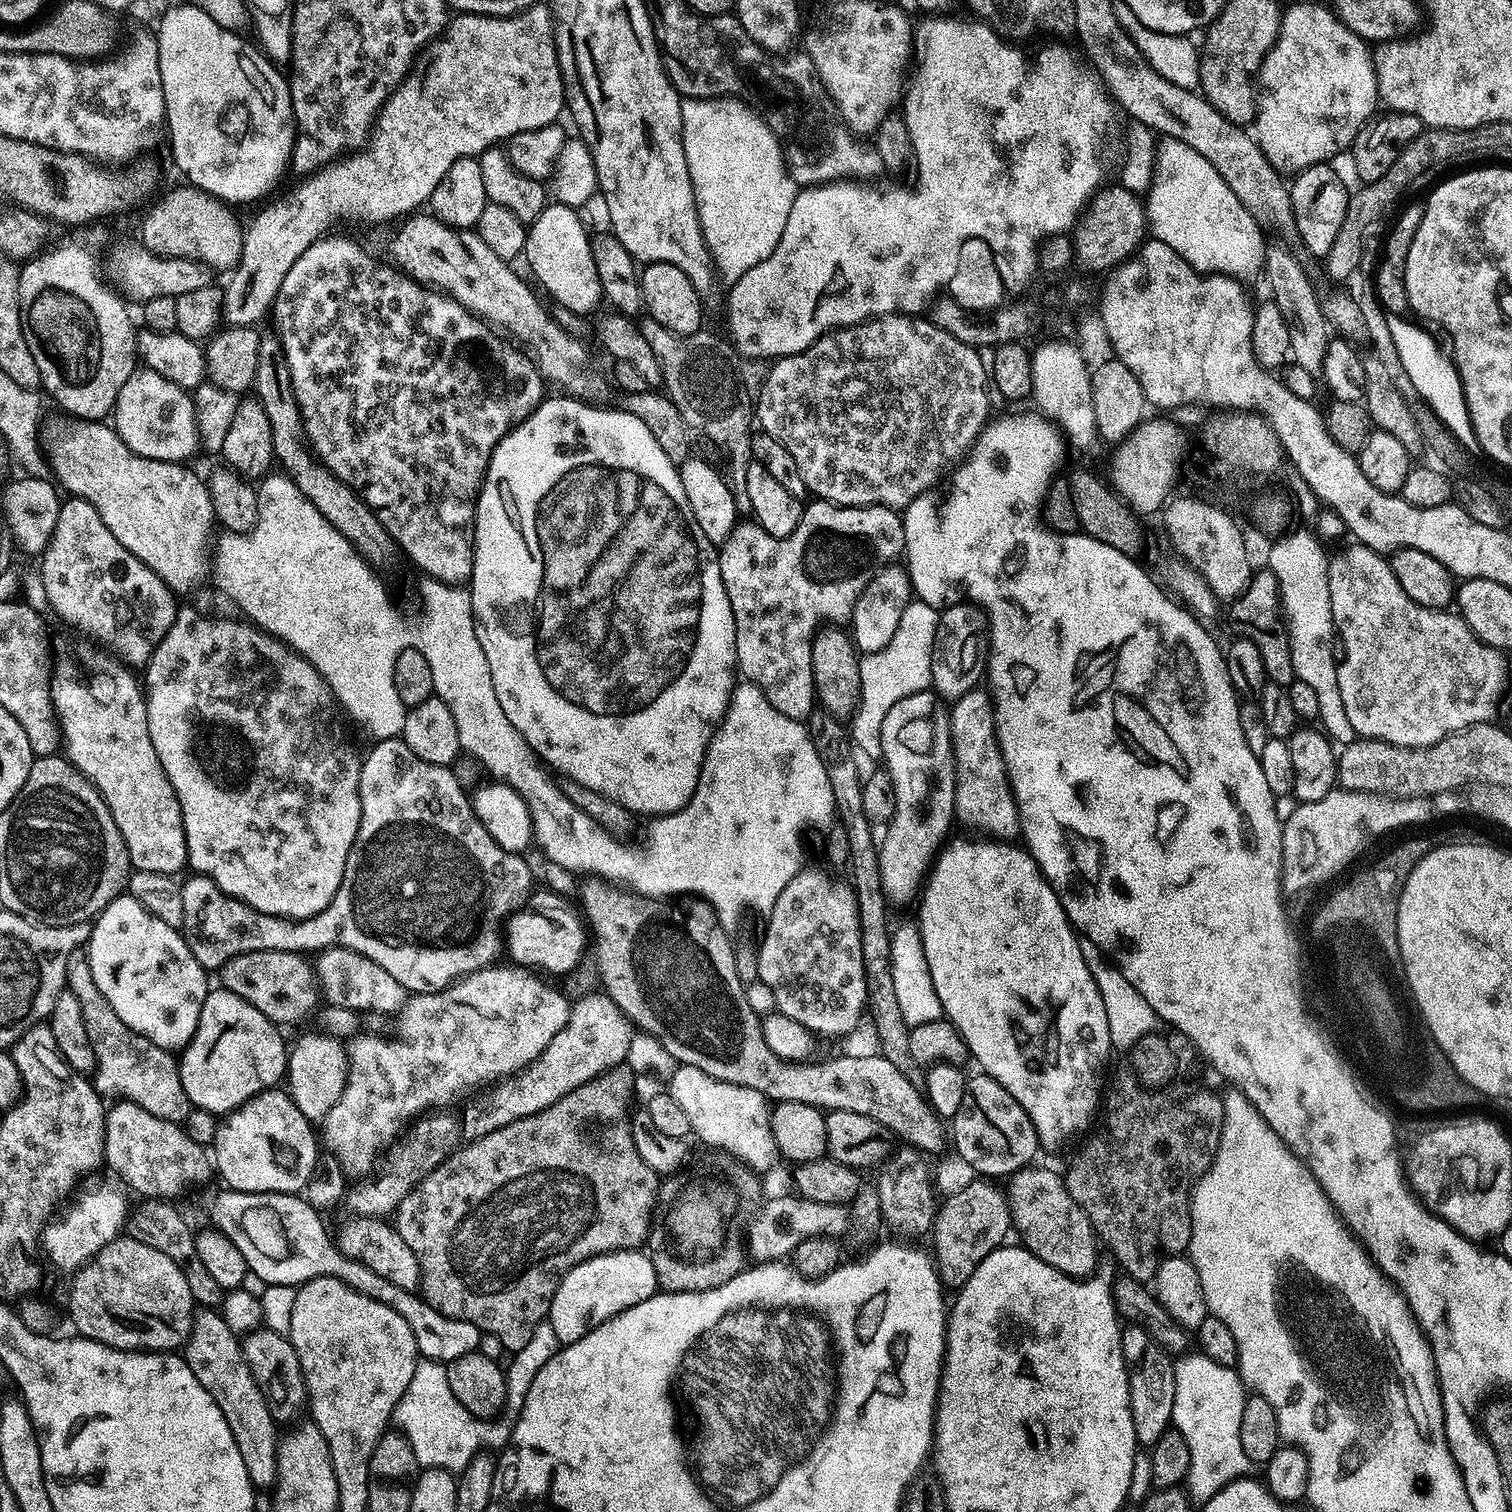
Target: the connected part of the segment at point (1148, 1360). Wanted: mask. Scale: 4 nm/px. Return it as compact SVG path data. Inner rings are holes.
M1132 1322L1122 1331L1122 1350L1128 1363L1128 1385L1130 1386L1130 1410L1134 1418L1134 1434L1140 1446L1151 1446L1162 1438L1162 1434L1173 1427L1175 1394L1175 1366L1169 1353L1165 1352L1144 1328Z

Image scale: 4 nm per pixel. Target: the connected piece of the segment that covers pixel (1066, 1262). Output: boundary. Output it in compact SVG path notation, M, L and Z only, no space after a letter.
M1036 1167L1022 1168L1012 1173L1007 1181L1006 1195L1012 1211L1012 1228L1020 1231L1023 1247L1042 1258L1042 1262L1054 1266L1054 1270L1077 1278L1091 1277L1100 1260L1101 1249L1090 1218L1086 1210L1070 1198L1070 1190L1064 1185L1059 1171L1056 1173L1052 1168Z

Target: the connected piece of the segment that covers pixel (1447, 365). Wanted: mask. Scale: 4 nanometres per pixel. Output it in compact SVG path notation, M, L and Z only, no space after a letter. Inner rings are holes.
M1389 314L1386 326L1390 326L1390 334L1394 338L1394 355L1402 362L1402 370L1410 378L1414 390L1438 414L1438 418L1448 431L1461 445L1463 451L1469 456L1481 455L1480 443L1474 434L1474 426L1470 422L1470 410L1466 406L1466 394L1462 390L1462 382L1455 364L1452 363L1449 353L1444 352L1436 345L1436 340L1424 328L1411 324L1411 319Z

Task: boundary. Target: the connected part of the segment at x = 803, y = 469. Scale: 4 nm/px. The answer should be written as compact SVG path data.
M893 314L891 316L878 316L874 320L866 320L862 324L852 324L849 328L838 328L815 340L806 350L798 354L781 356L768 372L764 385L760 388L760 400L755 401L754 416L767 435L778 438L794 462L798 462L798 470L806 482L809 493L821 500L828 500L832 504L845 506L867 506L878 504L881 508L903 510L914 498L924 492L933 491L940 479L943 481L946 474L951 473L972 451L976 440L980 437L984 425L989 423L988 392L990 396L990 372L977 349L966 346L966 342L958 342L954 334L944 328L938 327L931 319L913 318Z

